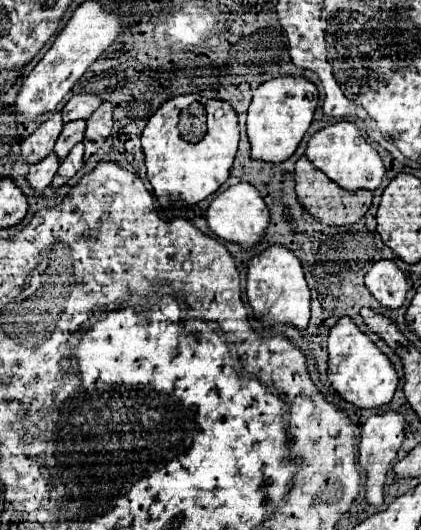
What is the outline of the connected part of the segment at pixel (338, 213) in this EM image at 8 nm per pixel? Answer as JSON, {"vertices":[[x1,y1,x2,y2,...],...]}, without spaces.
{"vertices":[[302,156,296,162,296,172,294,172,294,180,296,180,296,196,298,202,324,226,348,226,348,224,356,224,372,206,372,194,368,194,368,190,360,190,360,194,348,194,346,190,340,190,340,186,336,186,324,172,316,170,306,156]]}

